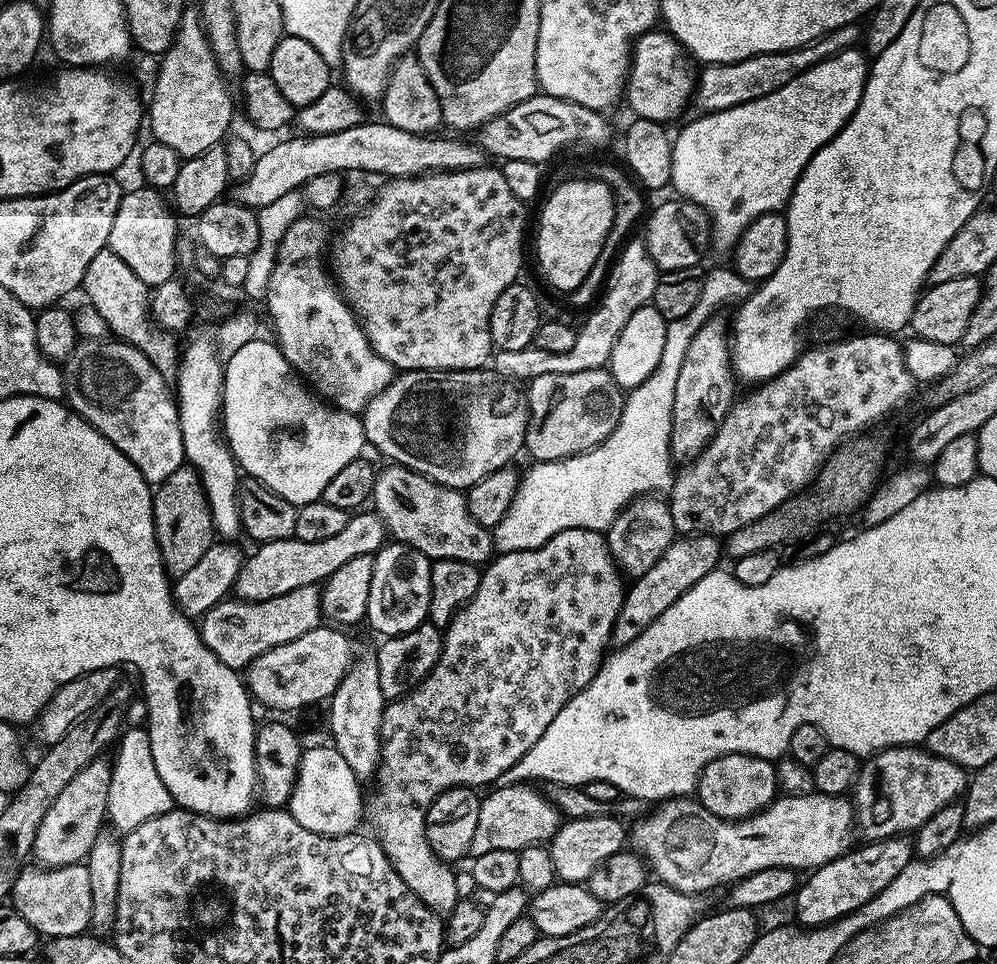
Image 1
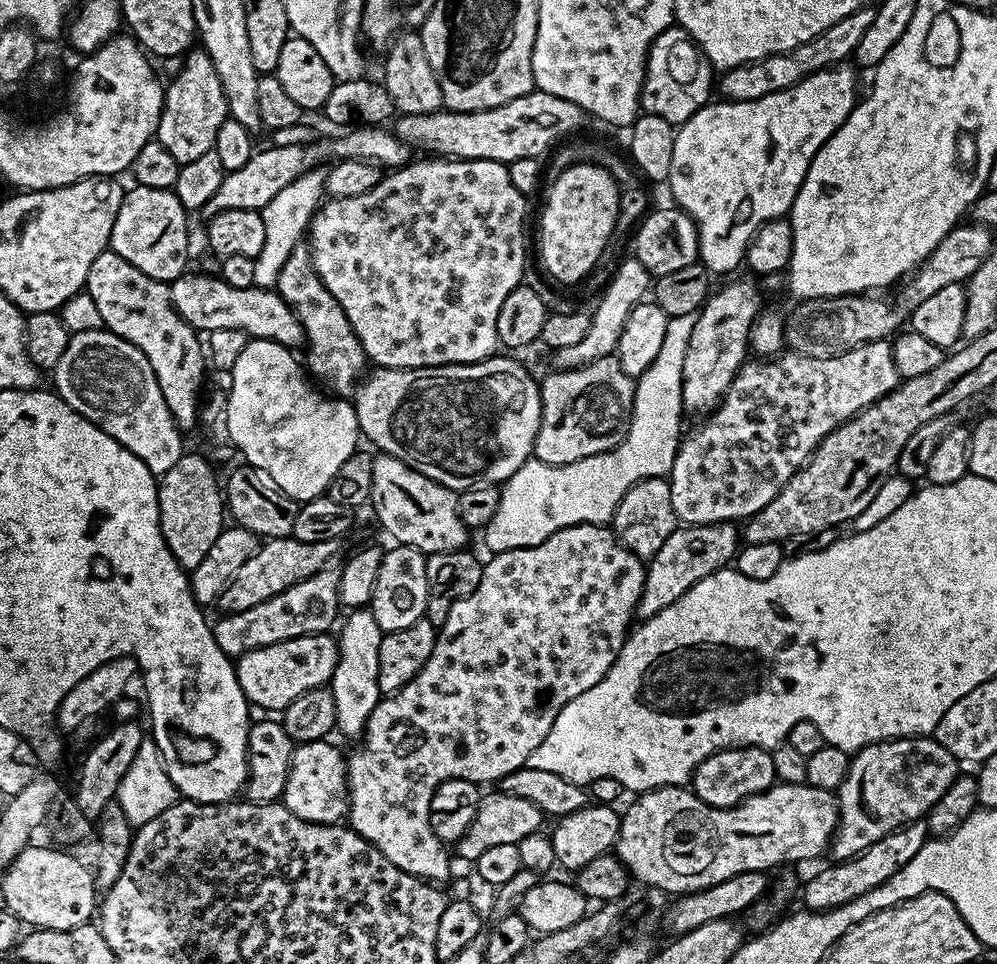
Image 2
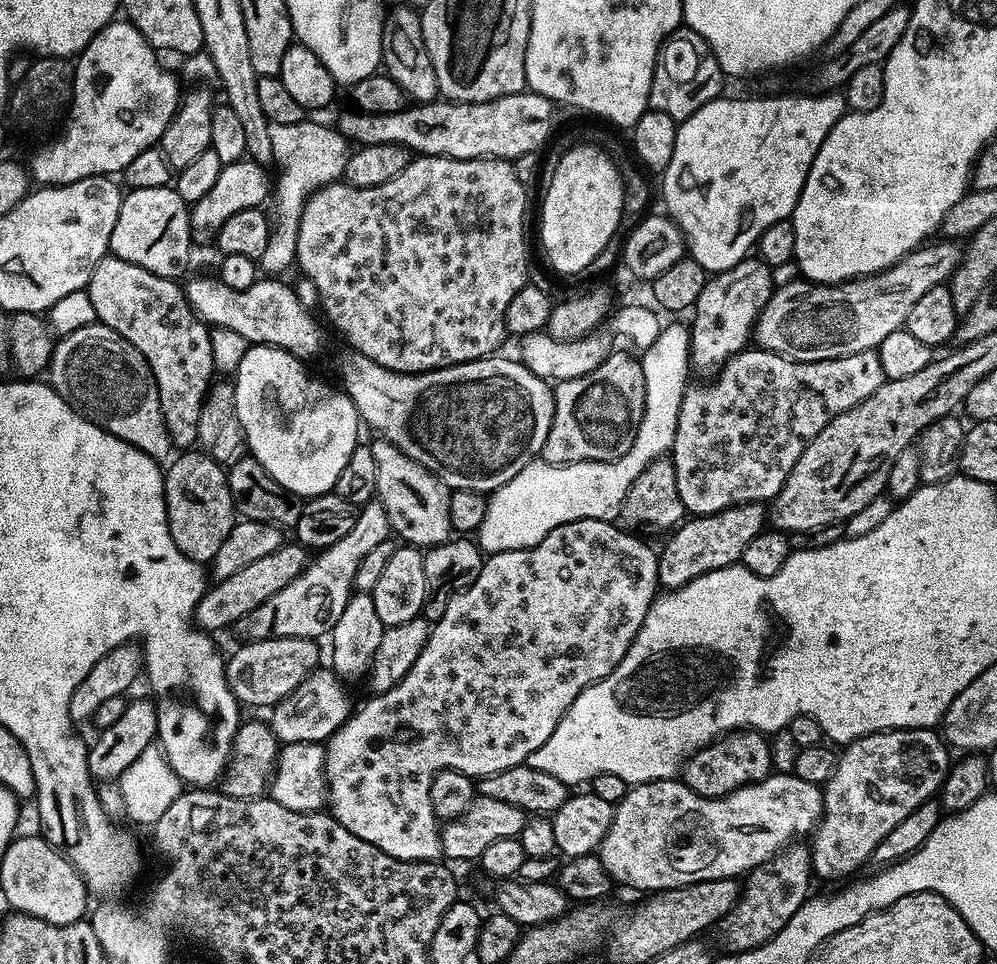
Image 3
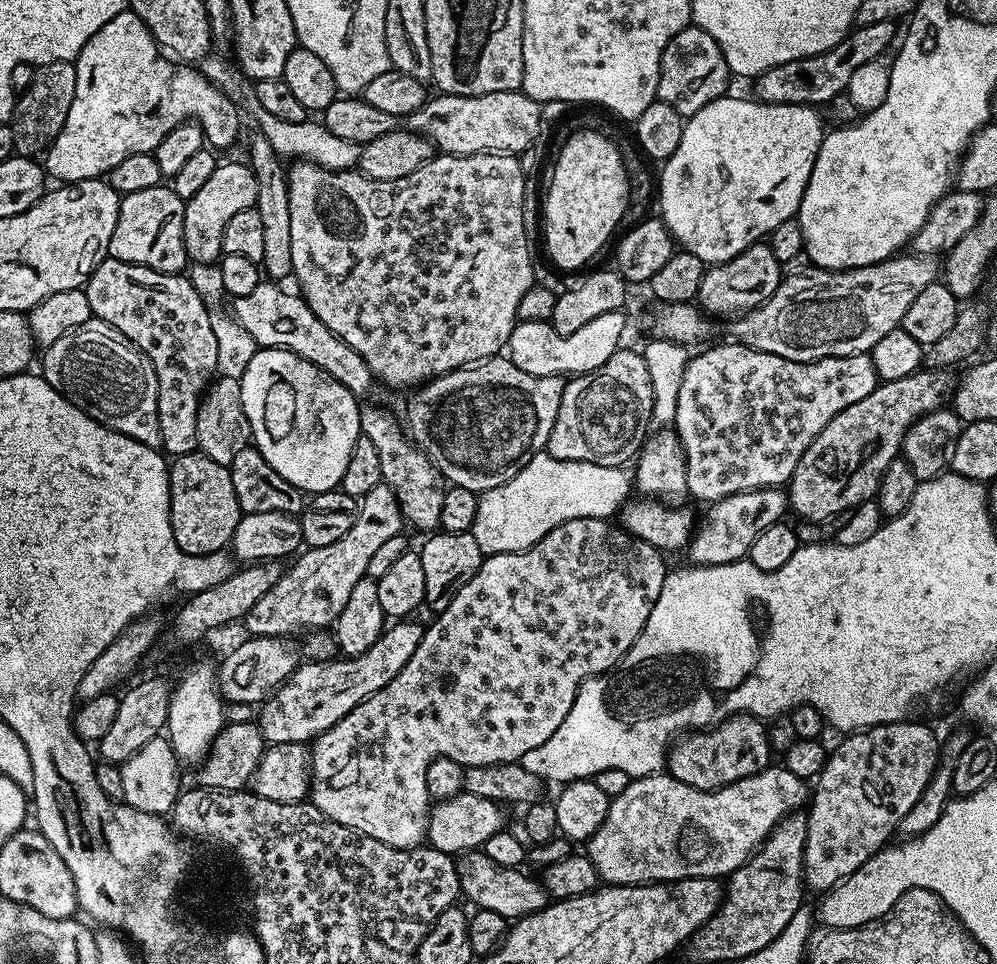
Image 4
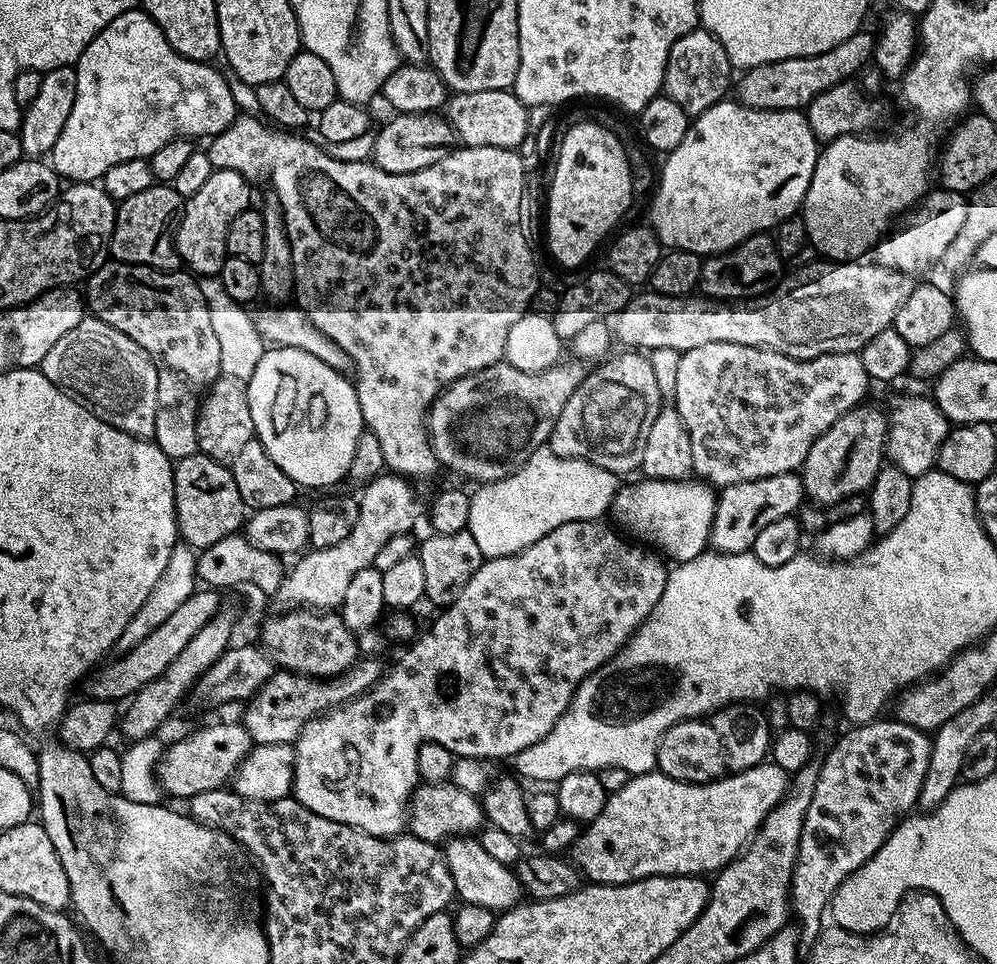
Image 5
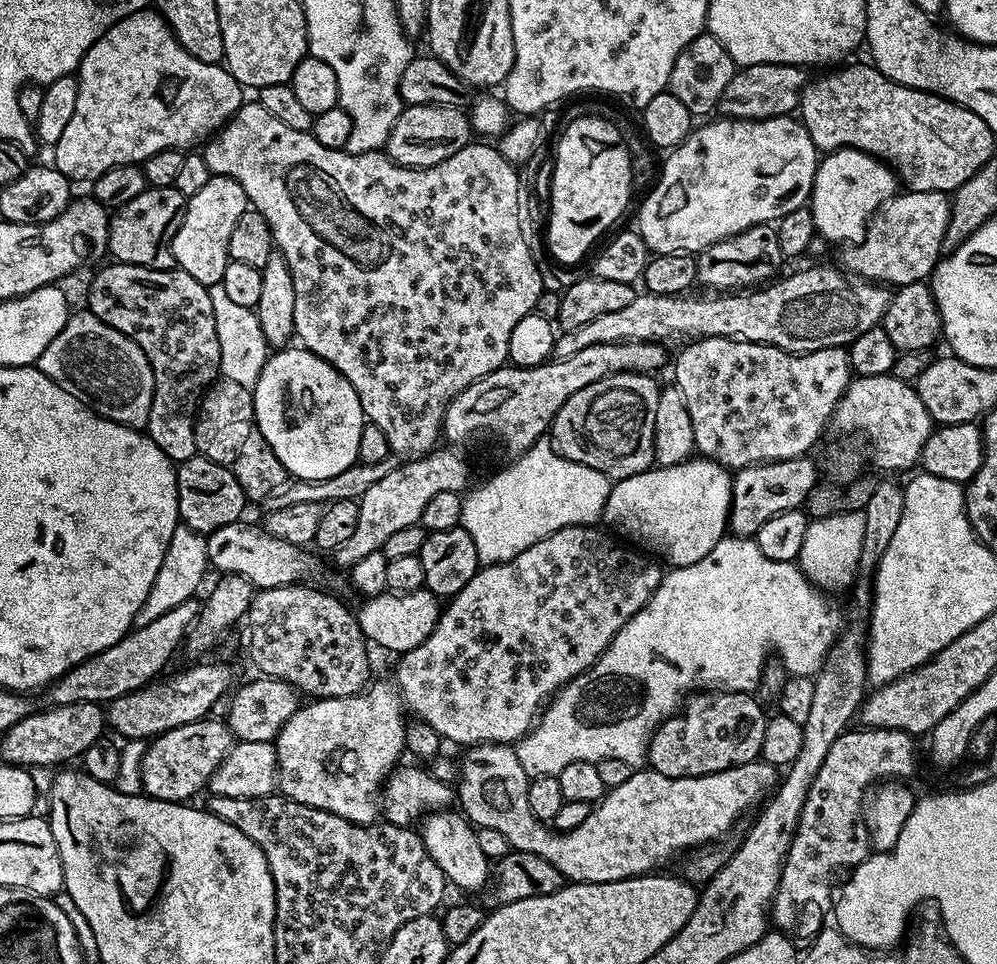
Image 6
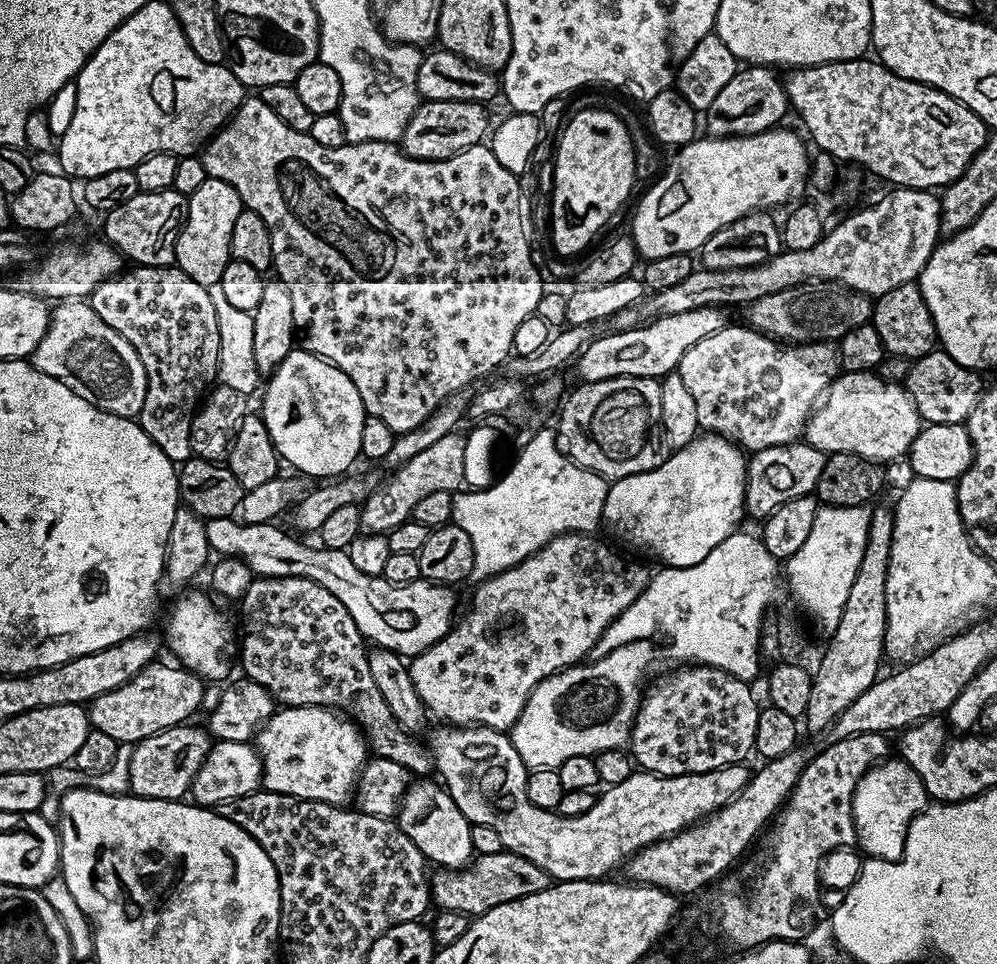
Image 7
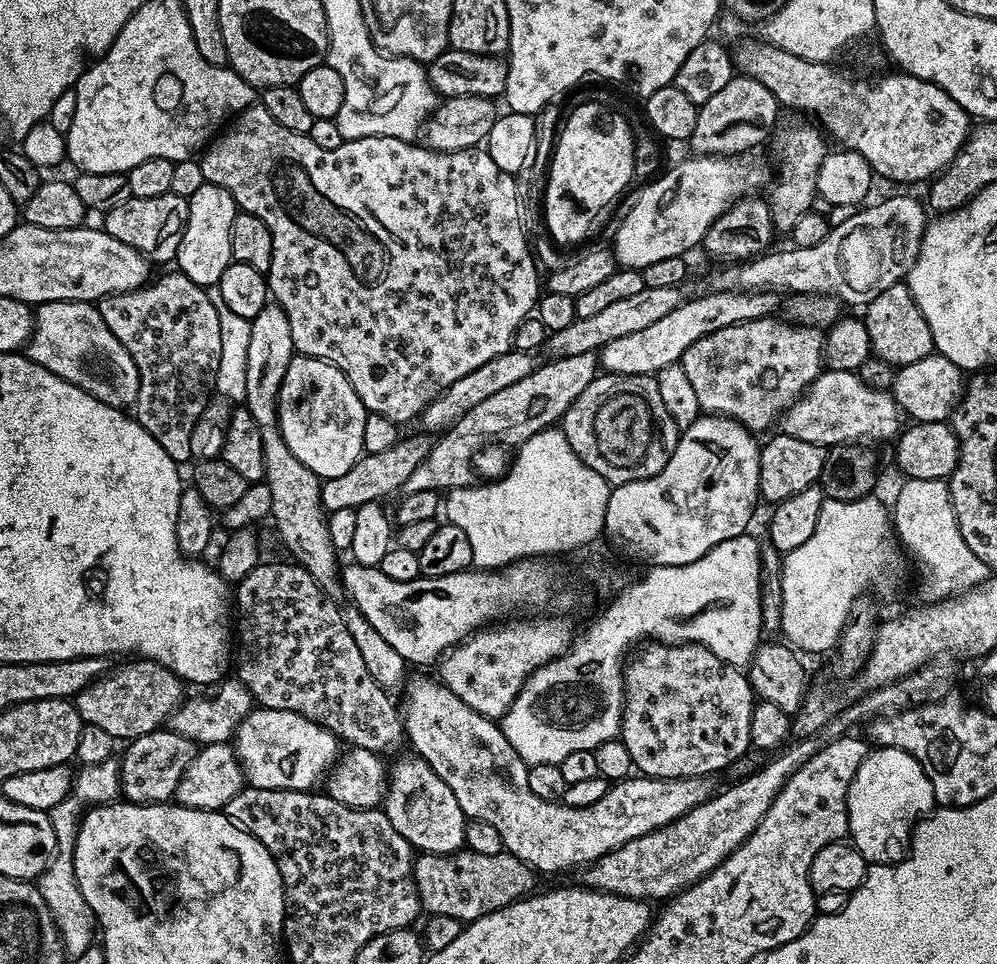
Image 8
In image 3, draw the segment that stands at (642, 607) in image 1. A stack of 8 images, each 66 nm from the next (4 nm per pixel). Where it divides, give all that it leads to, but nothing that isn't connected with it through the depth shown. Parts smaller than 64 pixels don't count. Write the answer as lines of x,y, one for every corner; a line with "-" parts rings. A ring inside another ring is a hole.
763,503
739,504
709,516
685,519
667,537
669,540
665,542
664,549
659,549
658,574
661,585
668,590
681,588
710,570
722,570
741,563
746,546
750,546
750,542
754,542
754,538
765,528
766,508

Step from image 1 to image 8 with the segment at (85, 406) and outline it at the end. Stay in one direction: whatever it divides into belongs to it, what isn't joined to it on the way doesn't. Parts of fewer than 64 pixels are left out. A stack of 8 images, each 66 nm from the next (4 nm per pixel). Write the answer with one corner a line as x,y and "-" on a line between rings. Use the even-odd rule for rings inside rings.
63,300
62,302
50,302
39,305
34,312
34,327
32,339
26,345
26,355
35,364
40,364
46,370
58,374
58,378
66,378
74,386
86,390
94,398
106,402
106,406
114,406
125,410
131,409
138,398
138,366
134,366
134,358
114,338
114,334
106,326
106,322
100,317
99,307
79,300

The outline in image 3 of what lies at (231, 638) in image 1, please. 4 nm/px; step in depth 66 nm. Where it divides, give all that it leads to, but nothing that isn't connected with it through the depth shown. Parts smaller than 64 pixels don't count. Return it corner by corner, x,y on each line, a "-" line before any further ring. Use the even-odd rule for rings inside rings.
378,502
363,505
357,511
354,526
350,529
350,534
346,534
346,538
338,538
338,542
334,542
334,546
319,549
309,559
304,572
298,574
298,578
294,578
294,582
290,582
290,586
282,586
282,590
278,590
278,594
274,594
274,598
262,602
262,606
258,606
258,610
254,610
250,615
238,621
234,625
235,631
245,632
248,635
245,637
249,641
268,640
272,636
327,637
332,631
334,622
338,622
338,618
342,615
342,610
346,610
346,602
354,594
356,575
362,558
366,558
366,554
370,550
374,550
374,546
378,546
378,542
389,539
391,532
392,527
386,518
384,508

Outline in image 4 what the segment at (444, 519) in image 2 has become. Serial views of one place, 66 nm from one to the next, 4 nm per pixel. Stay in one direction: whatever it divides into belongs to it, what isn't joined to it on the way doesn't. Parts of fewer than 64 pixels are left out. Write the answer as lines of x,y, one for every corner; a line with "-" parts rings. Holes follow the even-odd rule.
361,407
360,430
363,436
370,438
378,450
382,462
382,481
391,488
400,504
400,513
405,521
416,528
436,530
440,528
442,498
446,481
435,466
426,458
426,454
408,439
401,421
380,408

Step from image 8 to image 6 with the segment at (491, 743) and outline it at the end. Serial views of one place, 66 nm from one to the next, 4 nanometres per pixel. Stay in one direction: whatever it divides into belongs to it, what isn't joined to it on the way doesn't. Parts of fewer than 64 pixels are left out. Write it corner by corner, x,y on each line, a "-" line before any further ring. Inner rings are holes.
477,744
465,752
468,753
464,761
458,764
458,804
460,800
459,807
463,815
476,828
502,830
509,849
546,858
563,874
565,881
573,884
601,884
642,876
659,869
656,867
666,863
671,856
679,857
689,850
719,841
716,839
726,835
747,808
755,809
773,791
778,780
778,769
762,758
714,774
690,778
666,778
666,774
636,770
630,778
626,778
626,782
622,782
622,786
605,791
603,800
593,807
590,818
586,818
582,826
569,832
558,832
530,814
530,801
526,799
530,778
526,770
522,770
522,762
518,762
515,747
507,744

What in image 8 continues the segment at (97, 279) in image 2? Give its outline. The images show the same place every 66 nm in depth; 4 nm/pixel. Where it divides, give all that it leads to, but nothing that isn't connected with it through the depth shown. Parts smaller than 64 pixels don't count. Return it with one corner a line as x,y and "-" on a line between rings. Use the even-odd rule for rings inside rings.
179,270
171,271
141,288
103,296
98,307
114,338
126,346
134,366
138,366
140,385
134,418
177,465
184,466
192,460
190,434
194,422
214,396
221,331
218,310
205,289
190,282

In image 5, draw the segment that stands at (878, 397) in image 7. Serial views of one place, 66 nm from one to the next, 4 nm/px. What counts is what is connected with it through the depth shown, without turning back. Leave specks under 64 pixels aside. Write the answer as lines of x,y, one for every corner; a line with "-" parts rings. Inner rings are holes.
927,395
924,396
900,396
893,402
892,412
887,413
888,440
884,443
887,463
898,466
907,476
913,478
918,478
936,468
938,450
942,450
942,442
946,442
950,431
950,422
942,414
942,410
938,410
936,401

